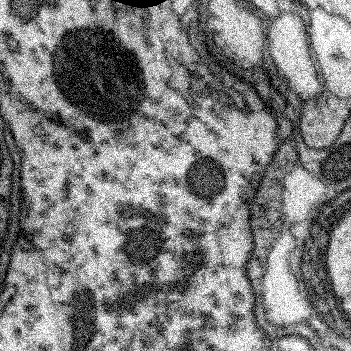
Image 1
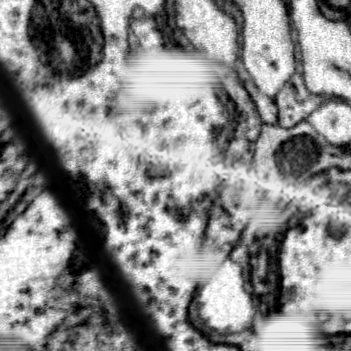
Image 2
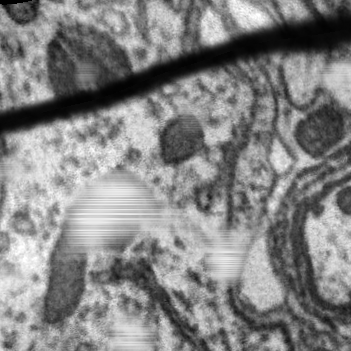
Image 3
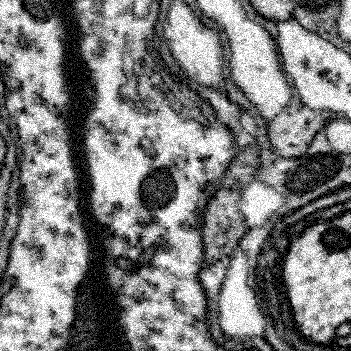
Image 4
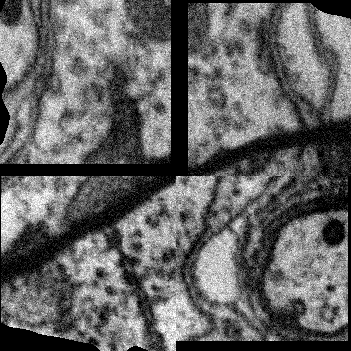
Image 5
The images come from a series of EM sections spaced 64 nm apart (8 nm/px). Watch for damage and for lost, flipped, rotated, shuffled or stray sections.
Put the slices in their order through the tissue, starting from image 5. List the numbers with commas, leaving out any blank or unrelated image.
5, 2, 3, 4, 1

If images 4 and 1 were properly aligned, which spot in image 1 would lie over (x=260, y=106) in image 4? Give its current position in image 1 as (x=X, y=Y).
(x=293, y=97)

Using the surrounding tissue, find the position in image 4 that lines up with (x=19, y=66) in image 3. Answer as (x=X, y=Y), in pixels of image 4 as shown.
(x=36, y=64)

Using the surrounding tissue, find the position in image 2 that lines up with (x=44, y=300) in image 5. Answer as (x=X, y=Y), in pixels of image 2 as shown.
(x=120, y=346)

